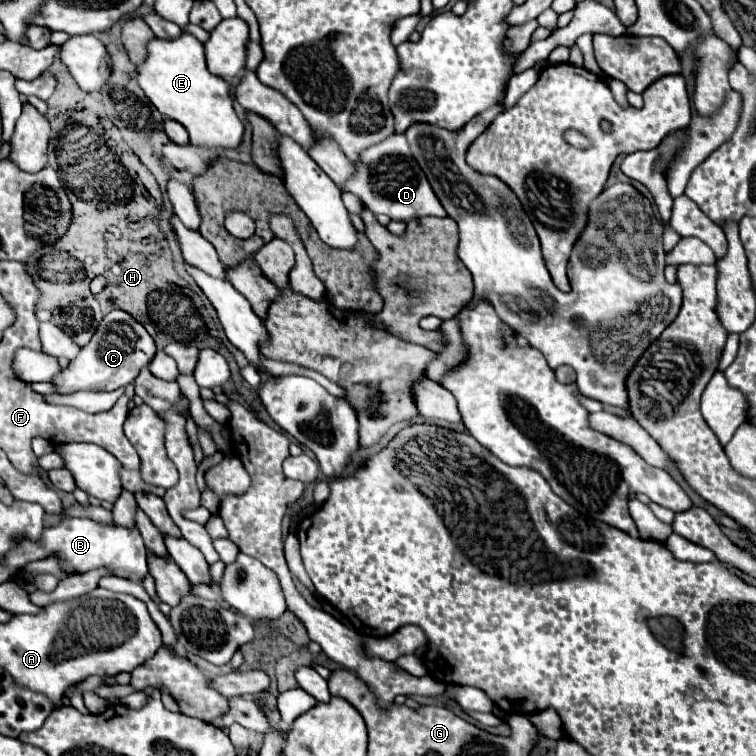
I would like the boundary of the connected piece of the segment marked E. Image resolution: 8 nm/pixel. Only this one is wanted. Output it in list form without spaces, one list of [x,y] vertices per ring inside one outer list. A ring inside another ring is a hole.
[[[182,32],[174,40],[162,40],[162,38],[152,38],[146,44],[146,60],[136,68],[138,84],[152,102],[152,106],[166,118],[178,120],[190,134],[190,142],[198,146],[212,146],[212,148],[238,148],[242,134],[244,134],[244,124],[238,120],[234,108],[232,108],[232,98],[230,98],[230,84],[214,74],[208,72],[206,62],[204,62],[204,46],[198,42],[196,36]]]

